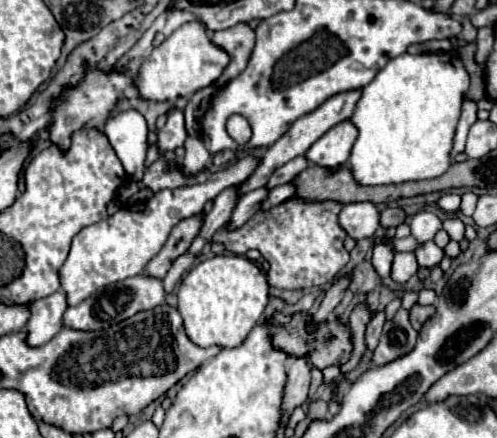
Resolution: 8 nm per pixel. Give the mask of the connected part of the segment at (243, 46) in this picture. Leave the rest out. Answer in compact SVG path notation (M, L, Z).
M238 24L226 30L212 32L210 40L214 46L222 48L230 56L228 66L216 80L216 86L224 86L246 68L246 62L250 60L250 50L254 48L254 30L248 24Z

